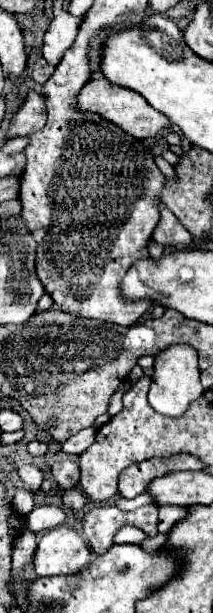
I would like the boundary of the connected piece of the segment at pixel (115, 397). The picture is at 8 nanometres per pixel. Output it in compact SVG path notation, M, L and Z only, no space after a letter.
M122 382L120 388L116 388L116 392L112 394L110 406L108 406L108 414L110 414L110 416L114 416L114 414L120 412L120 408L122 408L122 396L128 392L128 388L130 388L130 382Z

